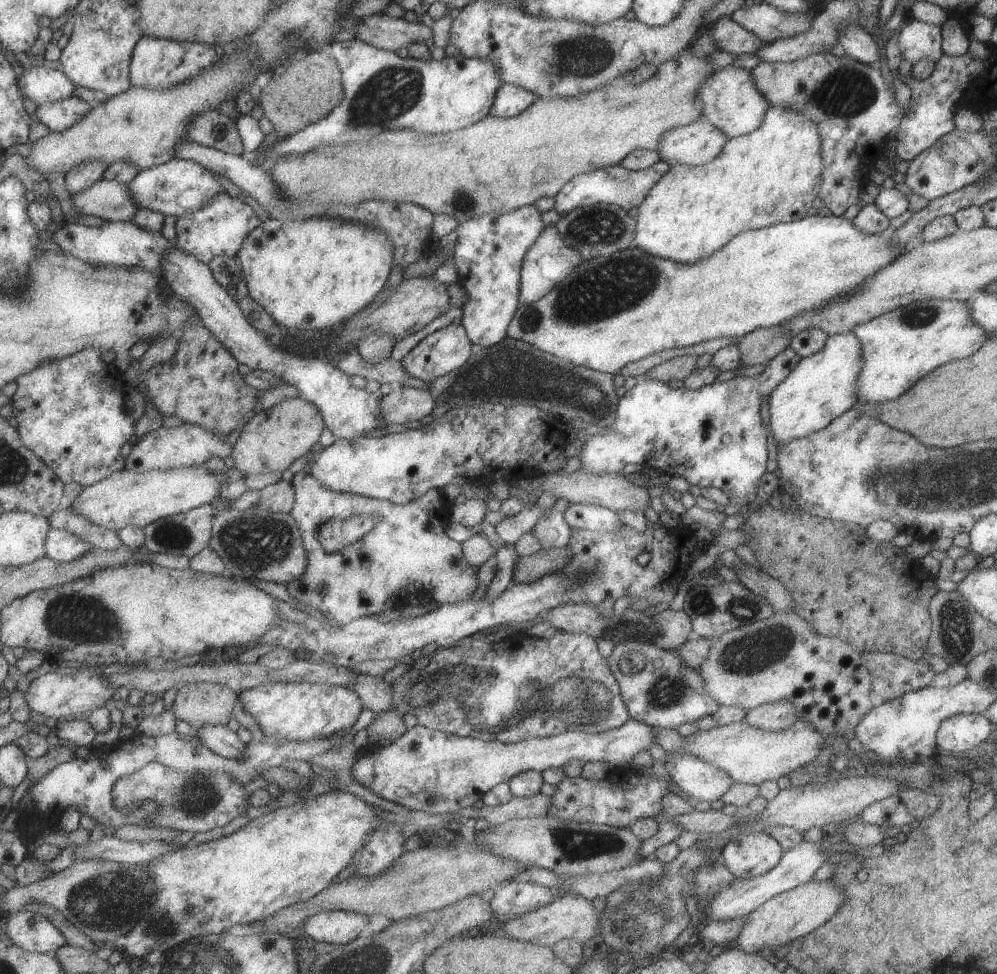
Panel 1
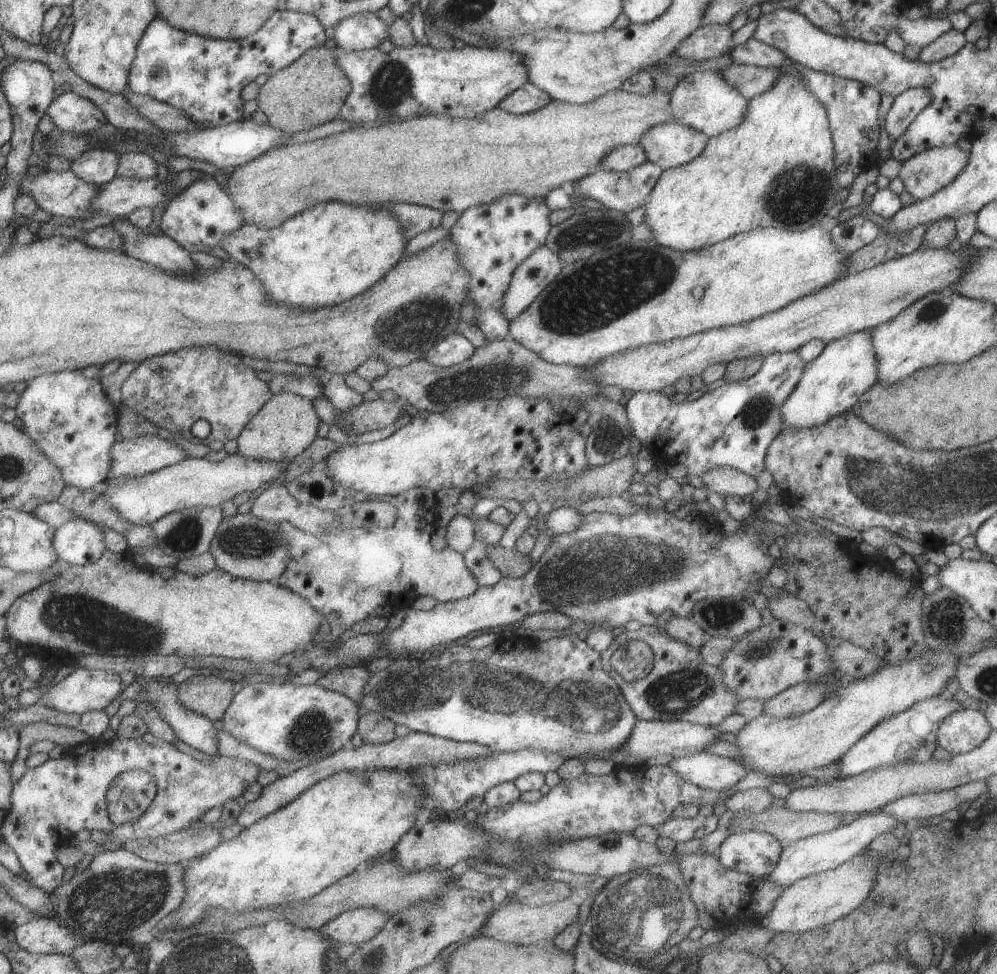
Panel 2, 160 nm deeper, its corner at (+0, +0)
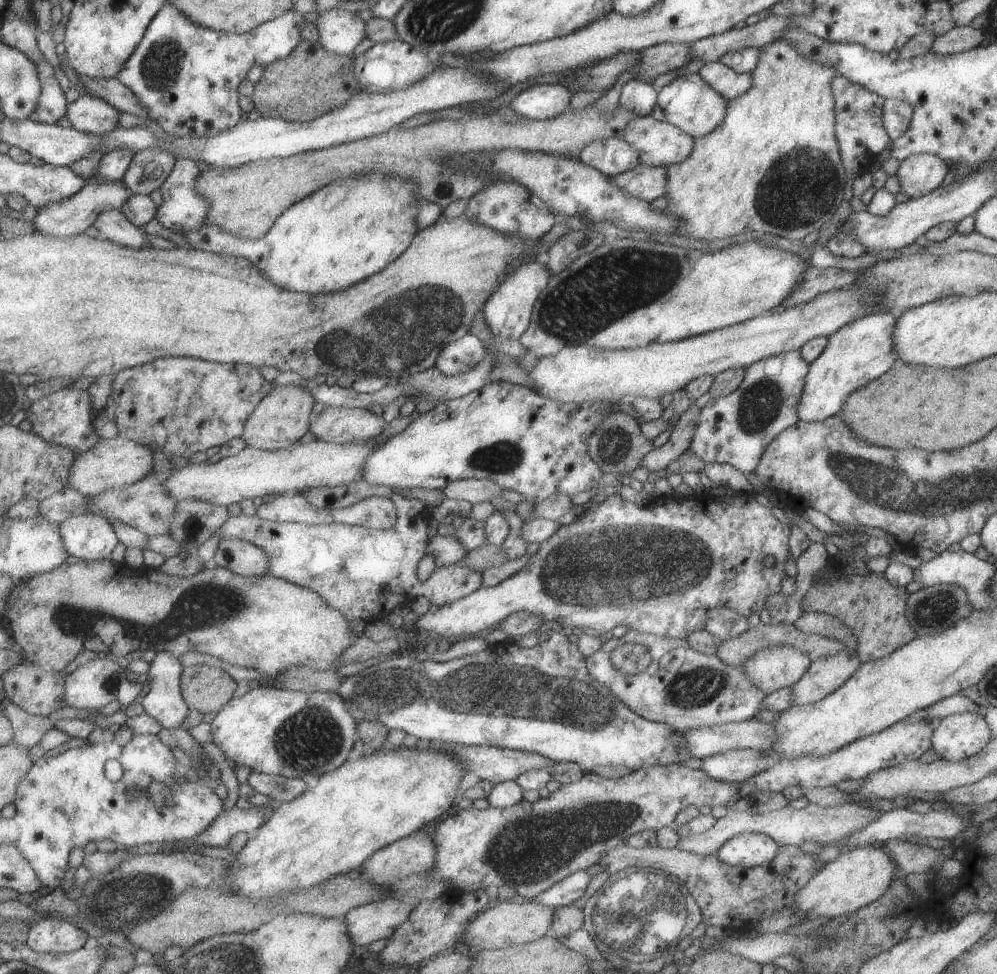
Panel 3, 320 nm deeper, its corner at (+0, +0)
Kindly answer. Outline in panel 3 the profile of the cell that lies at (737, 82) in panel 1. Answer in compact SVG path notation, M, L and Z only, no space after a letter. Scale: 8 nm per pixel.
M697 73L677 76L656 94L656 104L665 120L685 134L697 138L711 132L723 118L726 99L717 94Z

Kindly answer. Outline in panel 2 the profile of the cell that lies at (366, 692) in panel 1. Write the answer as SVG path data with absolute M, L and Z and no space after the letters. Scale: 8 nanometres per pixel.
M363 664L349 669L341 668L339 670L334 668L331 669L331 672L323 674L314 684L325 688L325 690L343 694L359 707L359 700L364 695L364 688L369 675Z

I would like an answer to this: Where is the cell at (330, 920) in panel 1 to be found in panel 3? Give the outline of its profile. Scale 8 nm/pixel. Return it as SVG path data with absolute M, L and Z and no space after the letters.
M387 896L382 899L373 899L365 904L349 909L343 917L350 941L355 946L368 946L375 940L390 937L394 930L408 919L409 913L414 908L413 904Z

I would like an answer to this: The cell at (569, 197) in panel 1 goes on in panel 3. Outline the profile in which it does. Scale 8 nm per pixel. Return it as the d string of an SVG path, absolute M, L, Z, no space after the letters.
M637 163L631 170L610 177L610 181L627 194L650 203L666 193L666 167L648 167Z

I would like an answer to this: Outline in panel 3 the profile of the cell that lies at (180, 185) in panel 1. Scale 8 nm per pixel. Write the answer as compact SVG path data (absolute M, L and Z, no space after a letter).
M89 180L77 194L71 198L66 198L57 202L52 202L42 206L37 210L35 218L31 221L35 232L43 233L50 237L70 237L87 232L100 214L107 209L116 208L121 210L124 202L130 197L128 186L113 183L107 180Z

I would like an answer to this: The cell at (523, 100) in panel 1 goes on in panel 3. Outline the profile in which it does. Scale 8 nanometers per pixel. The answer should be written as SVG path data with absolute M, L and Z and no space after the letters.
M557 83L540 84L520 92L511 101L511 108L528 119L542 121L563 114L572 106L573 92Z

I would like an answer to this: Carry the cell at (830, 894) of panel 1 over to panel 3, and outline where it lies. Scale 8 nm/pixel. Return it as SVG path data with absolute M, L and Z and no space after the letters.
M881 846L853 847L827 862L802 889L799 889L795 895L795 908L805 913L809 919L819 916L834 918L856 911L883 896L895 880L895 867L894 860L881 850Z

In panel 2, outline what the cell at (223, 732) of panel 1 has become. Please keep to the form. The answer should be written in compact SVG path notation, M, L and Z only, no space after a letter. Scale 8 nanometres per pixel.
M151 680L142 688L148 695L150 704L160 713L162 719L174 730L176 736L193 749L215 757L219 755L219 731L220 725L205 716L185 708L179 700L179 687L169 680Z

